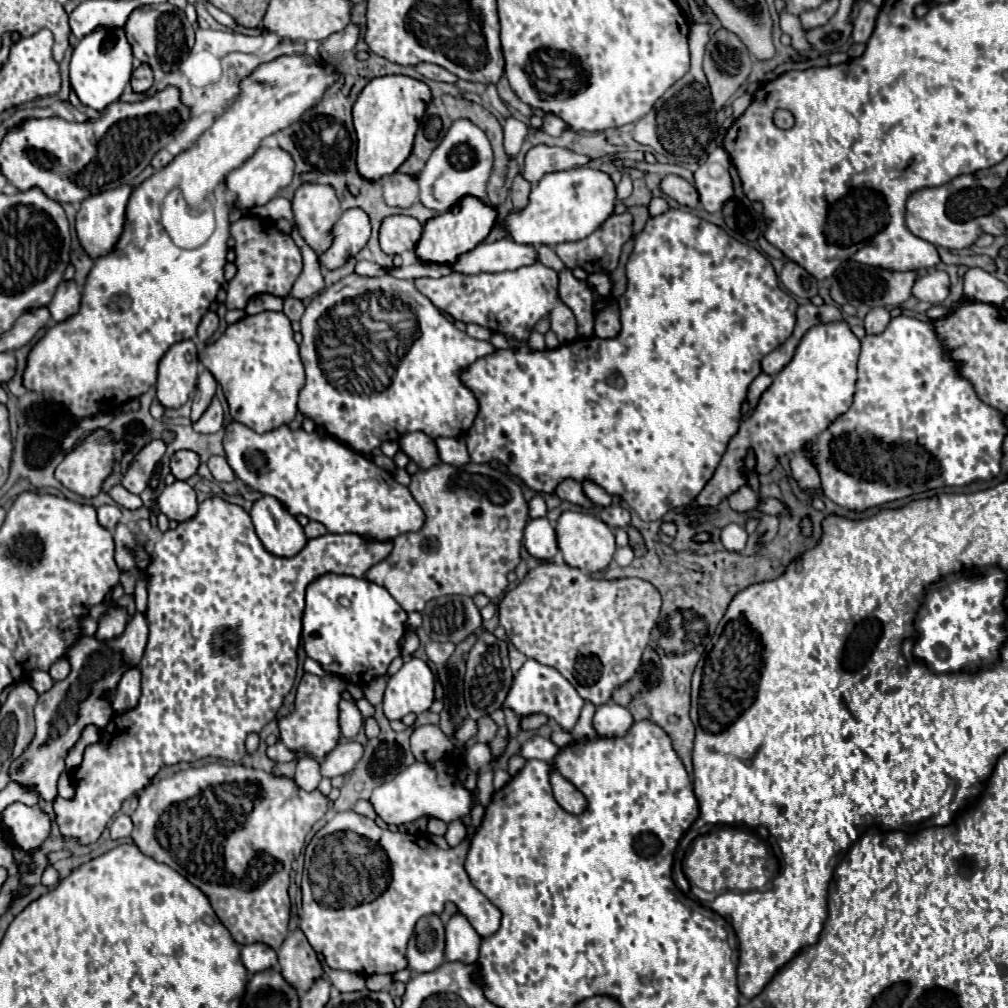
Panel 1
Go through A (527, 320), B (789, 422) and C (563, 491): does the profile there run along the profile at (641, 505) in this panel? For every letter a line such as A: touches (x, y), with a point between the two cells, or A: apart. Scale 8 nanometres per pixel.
A: touches (570, 341)
B: touches (718, 464)
C: touches (565, 479)

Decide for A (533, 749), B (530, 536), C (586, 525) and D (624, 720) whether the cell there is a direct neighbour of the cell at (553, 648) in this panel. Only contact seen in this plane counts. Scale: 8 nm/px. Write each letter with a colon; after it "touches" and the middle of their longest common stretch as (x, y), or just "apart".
A: apart
B: touches (546, 560)
C: touches (577, 567)
D: touches (604, 703)

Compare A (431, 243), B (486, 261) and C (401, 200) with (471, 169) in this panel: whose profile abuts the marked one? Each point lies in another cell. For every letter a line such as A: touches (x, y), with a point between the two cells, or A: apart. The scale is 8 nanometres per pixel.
A: touches (460, 199)
B: apart
C: touches (418, 188)

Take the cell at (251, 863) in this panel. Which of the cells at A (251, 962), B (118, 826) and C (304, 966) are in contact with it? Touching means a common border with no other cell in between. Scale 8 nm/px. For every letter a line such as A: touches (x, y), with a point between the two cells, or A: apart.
A: touches (262, 943)
B: touches (132, 825)
C: touches (284, 940)

